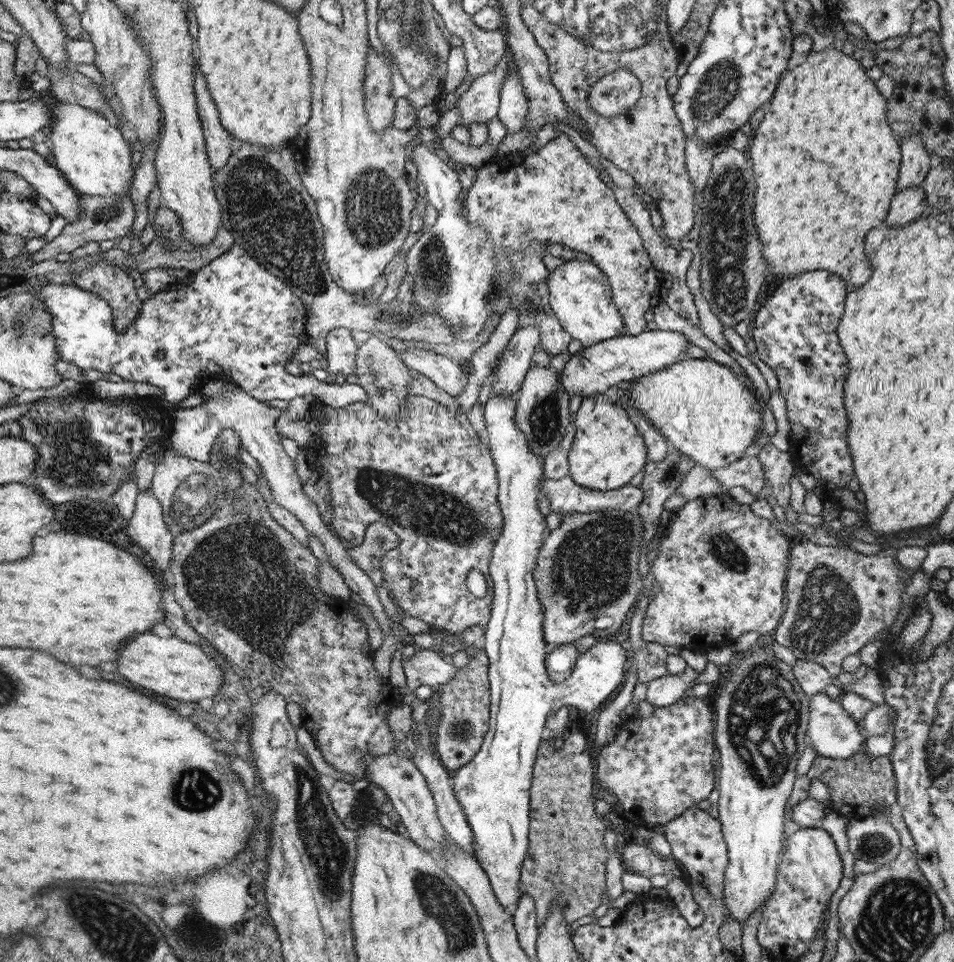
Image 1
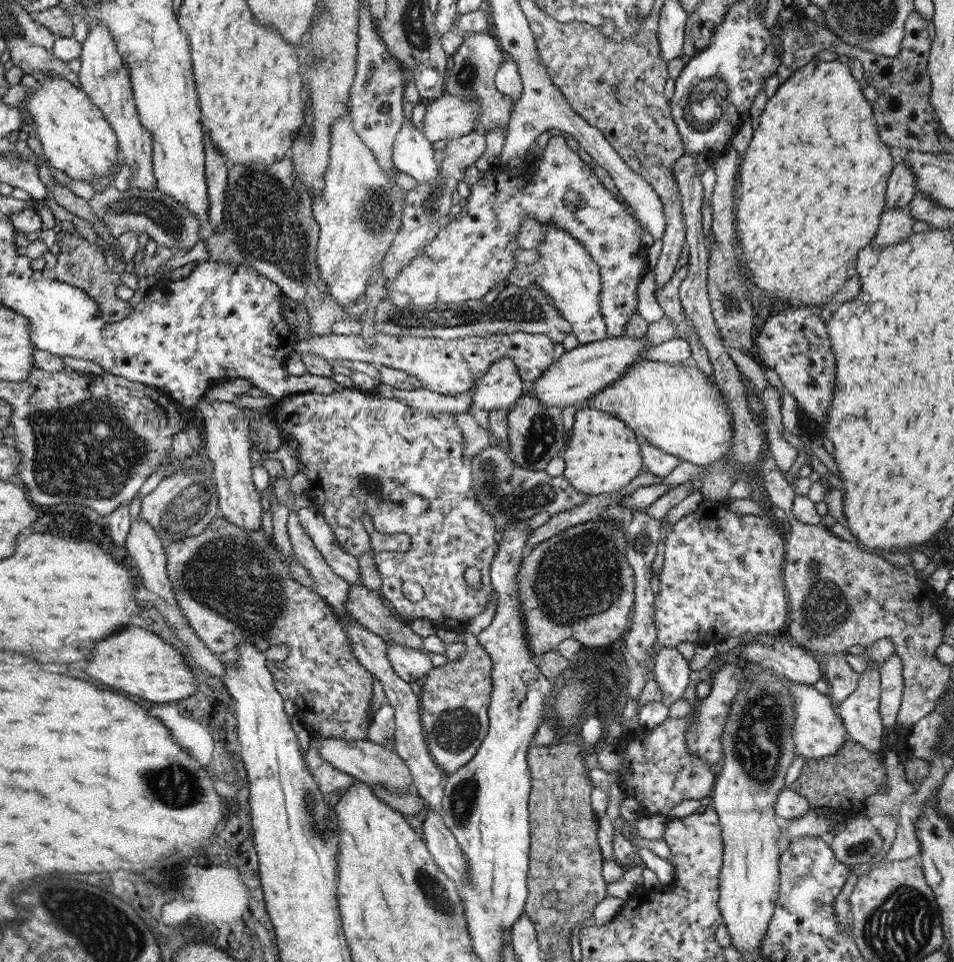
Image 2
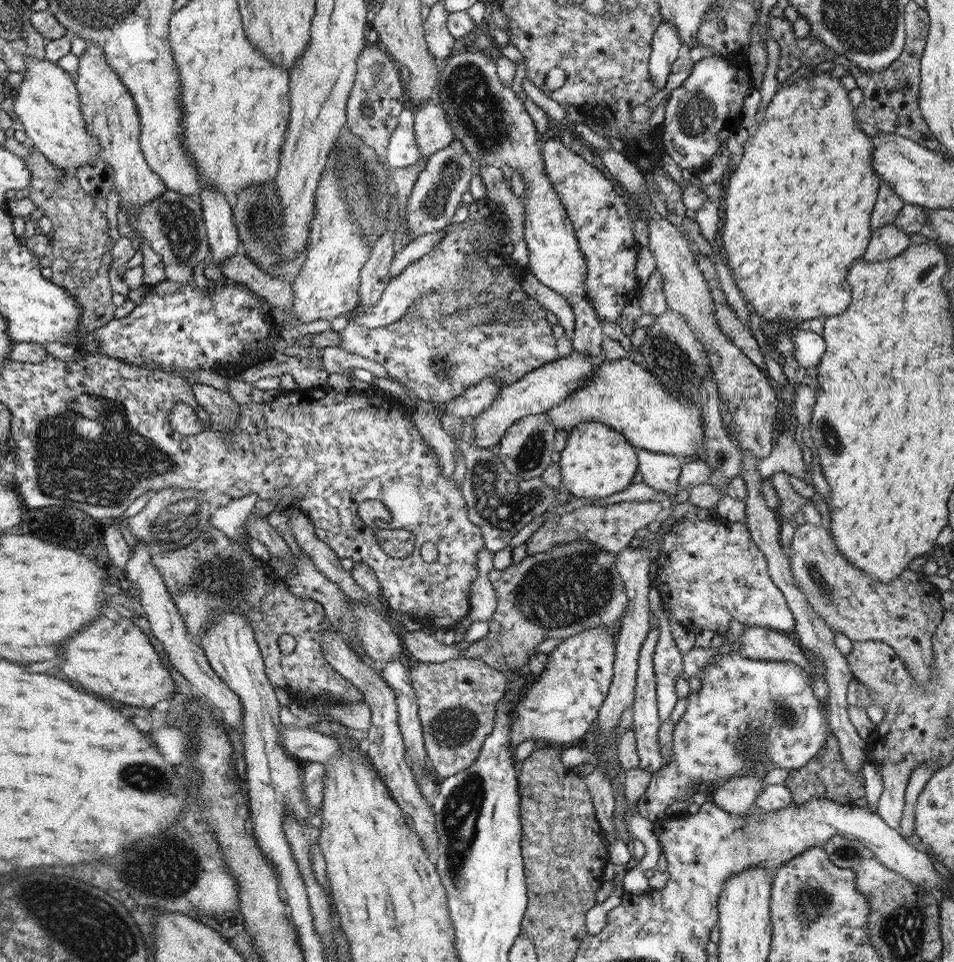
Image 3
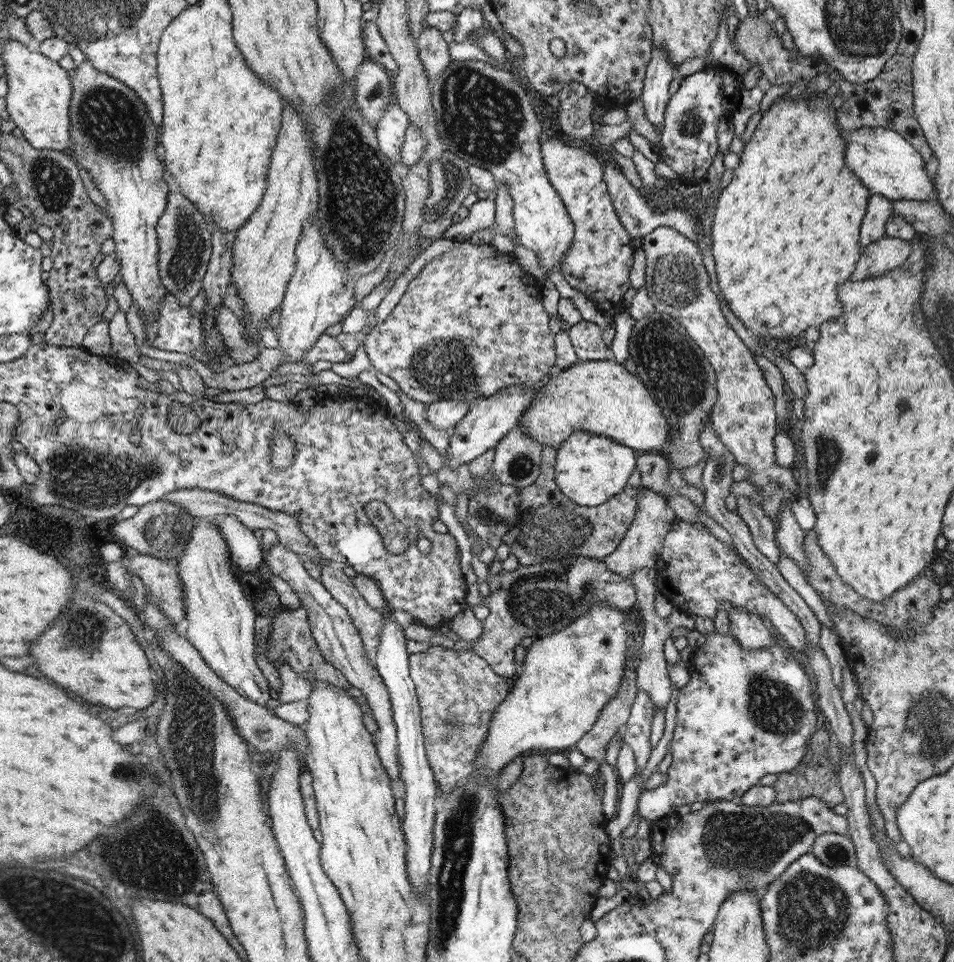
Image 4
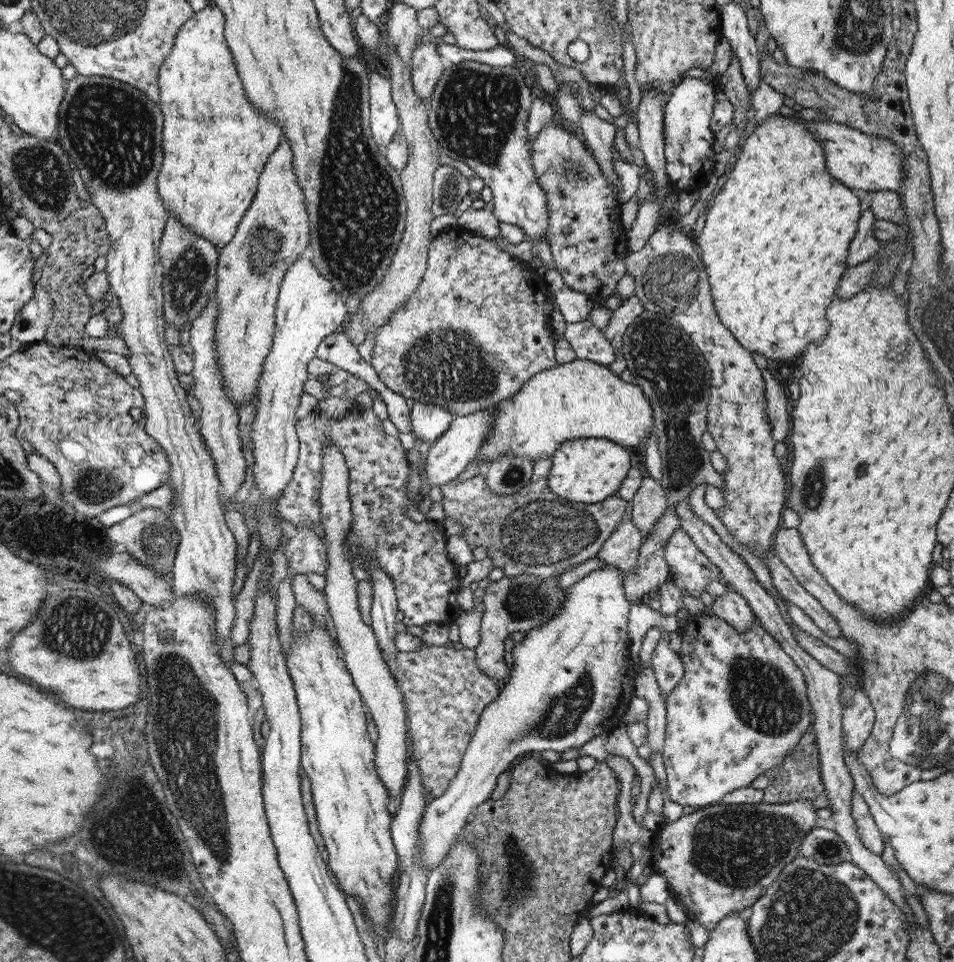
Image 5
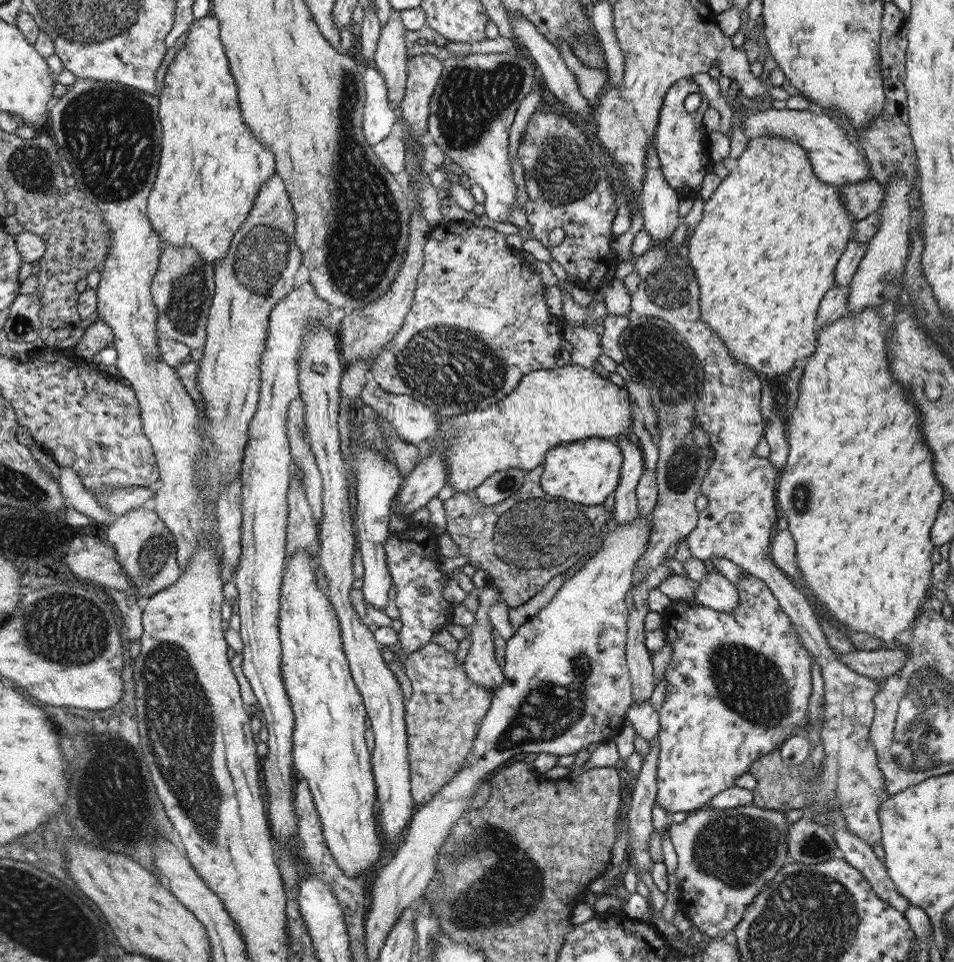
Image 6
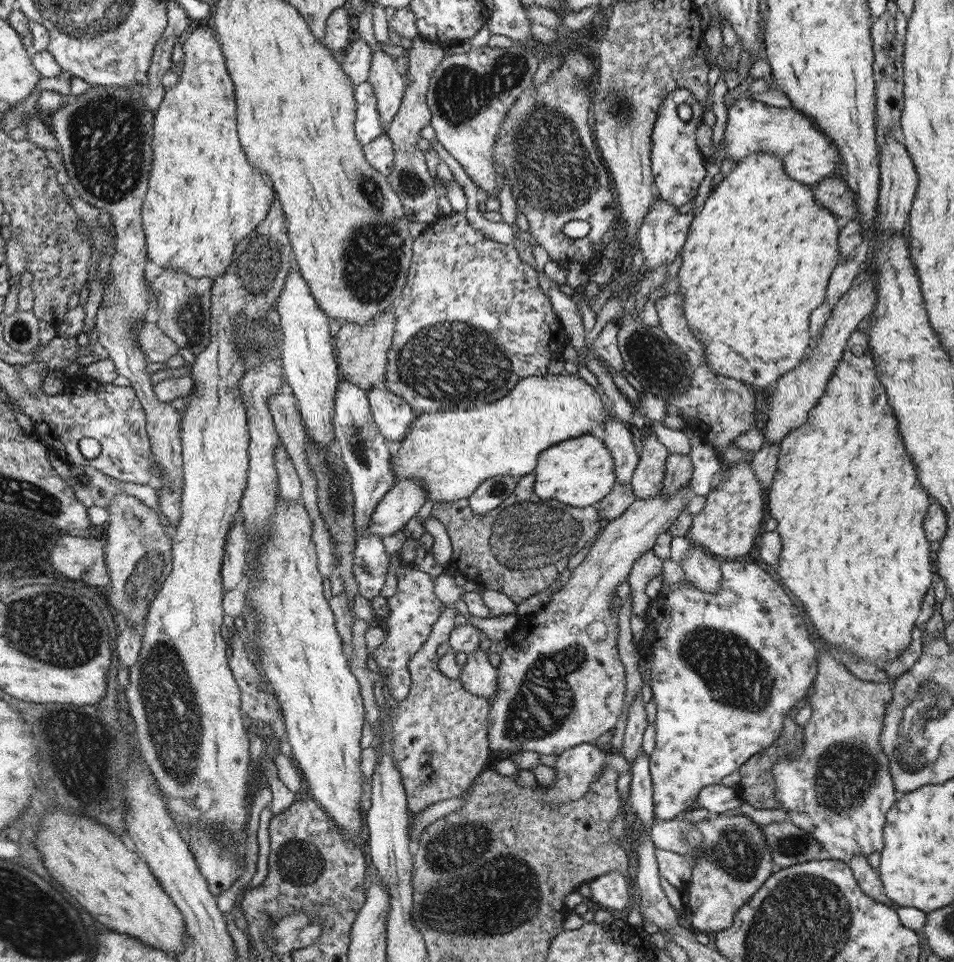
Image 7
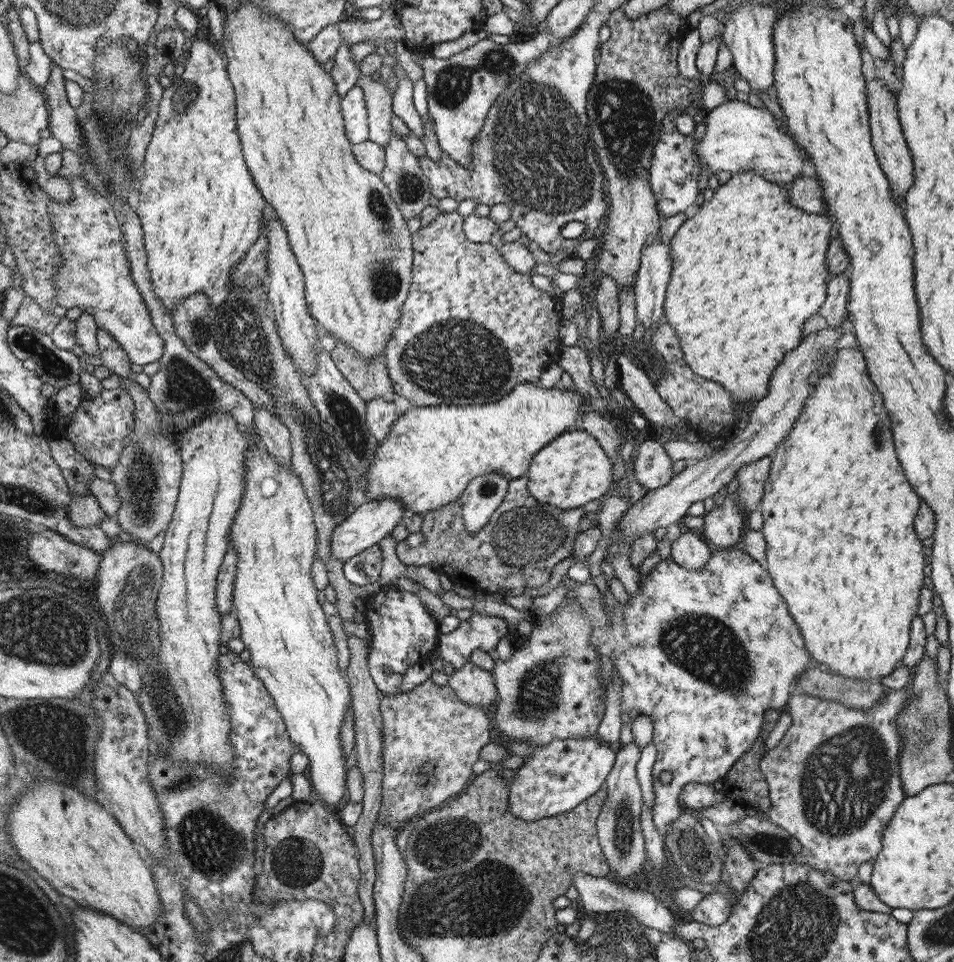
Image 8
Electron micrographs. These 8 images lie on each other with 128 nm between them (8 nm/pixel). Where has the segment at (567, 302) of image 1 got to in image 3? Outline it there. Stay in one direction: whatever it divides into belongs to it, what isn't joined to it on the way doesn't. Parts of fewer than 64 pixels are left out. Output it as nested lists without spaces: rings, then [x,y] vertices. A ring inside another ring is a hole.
[[[468,46],[455,51],[444,61],[437,86],[440,102],[453,130],[453,140],[460,139],[472,158],[480,164],[508,164],[523,174],[528,188],[524,196],[524,237],[530,263],[527,272],[534,274],[544,286],[558,292],[570,303],[575,316],[572,332],[574,350],[585,355],[603,356],[600,344],[605,334],[584,284],[587,275],[584,253],[575,237],[572,221],[546,176],[543,158],[538,151],[538,132],[534,120],[520,98],[498,78],[497,53],[496,46],[495,53]]]

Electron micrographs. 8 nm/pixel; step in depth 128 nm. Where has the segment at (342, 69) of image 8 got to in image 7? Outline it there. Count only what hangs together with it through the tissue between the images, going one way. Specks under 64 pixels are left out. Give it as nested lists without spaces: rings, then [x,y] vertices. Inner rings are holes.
[[[360,39],[351,42],[344,50],[344,53],[346,57],[340,65],[342,65],[342,69],[352,81],[352,86],[358,86],[368,78],[373,59],[372,48]]]

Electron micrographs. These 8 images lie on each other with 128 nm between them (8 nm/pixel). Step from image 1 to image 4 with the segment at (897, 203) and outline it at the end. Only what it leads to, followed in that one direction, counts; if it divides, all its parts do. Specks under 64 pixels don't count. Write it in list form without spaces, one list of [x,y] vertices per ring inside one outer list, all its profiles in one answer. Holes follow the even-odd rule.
[[[884,236],[880,240],[876,239],[861,252],[850,279],[857,281],[883,275],[900,267],[908,258],[910,251],[909,241],[901,238]]]

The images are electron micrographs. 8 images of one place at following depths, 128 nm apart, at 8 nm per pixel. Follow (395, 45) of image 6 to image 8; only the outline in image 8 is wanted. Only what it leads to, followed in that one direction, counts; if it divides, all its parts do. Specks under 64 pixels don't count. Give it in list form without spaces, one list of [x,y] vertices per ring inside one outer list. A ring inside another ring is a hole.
[[[375,72],[371,76],[361,75],[358,86],[363,89],[368,111],[369,139],[385,148],[392,133],[393,94],[387,82],[380,80]]]

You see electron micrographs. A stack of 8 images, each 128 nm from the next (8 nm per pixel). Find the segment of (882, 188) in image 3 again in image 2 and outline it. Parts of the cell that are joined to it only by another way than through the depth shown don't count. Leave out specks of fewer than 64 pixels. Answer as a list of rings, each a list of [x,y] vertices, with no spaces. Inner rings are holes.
[[[900,161],[890,175],[886,187],[885,210],[908,205],[916,192],[916,175],[906,161]]]

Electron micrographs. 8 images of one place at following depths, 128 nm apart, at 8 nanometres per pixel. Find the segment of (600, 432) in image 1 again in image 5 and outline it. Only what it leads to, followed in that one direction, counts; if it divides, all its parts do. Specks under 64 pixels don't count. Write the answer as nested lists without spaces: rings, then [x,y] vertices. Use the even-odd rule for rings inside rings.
[[[580,438],[566,440],[551,457],[547,485],[552,493],[573,503],[594,505],[618,494],[620,484],[631,469],[632,456],[609,439]]]

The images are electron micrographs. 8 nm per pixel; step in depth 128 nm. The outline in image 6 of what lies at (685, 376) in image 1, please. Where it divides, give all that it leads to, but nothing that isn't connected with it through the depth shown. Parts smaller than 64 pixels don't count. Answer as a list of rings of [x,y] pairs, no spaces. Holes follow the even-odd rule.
[[[569,363],[564,367],[555,366],[552,369],[536,370],[522,377],[520,384],[506,397],[491,406],[485,406],[466,414],[457,414],[452,417],[440,416],[438,433],[434,439],[428,439],[418,447],[420,461],[432,454],[434,450],[442,450],[446,454],[446,472],[449,472],[447,484],[452,485],[458,492],[468,492],[476,489],[496,472],[508,468],[520,468],[530,472],[543,465],[546,453],[563,443],[575,442],[586,438],[614,440],[622,434],[631,436],[631,423],[633,422],[632,406],[628,391],[598,375],[594,368],[584,368]]]

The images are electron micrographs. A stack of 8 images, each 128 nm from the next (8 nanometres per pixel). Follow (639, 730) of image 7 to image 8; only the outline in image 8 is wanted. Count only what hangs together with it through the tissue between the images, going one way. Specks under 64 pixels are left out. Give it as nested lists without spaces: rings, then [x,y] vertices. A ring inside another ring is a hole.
[[[636,741],[622,745],[617,751],[614,768],[605,780],[607,797],[597,818],[597,835],[601,849],[613,870],[611,878],[623,883],[626,878],[636,876],[647,866],[645,838],[641,829],[640,815],[643,807],[643,794],[637,777],[637,762],[641,748]]]

